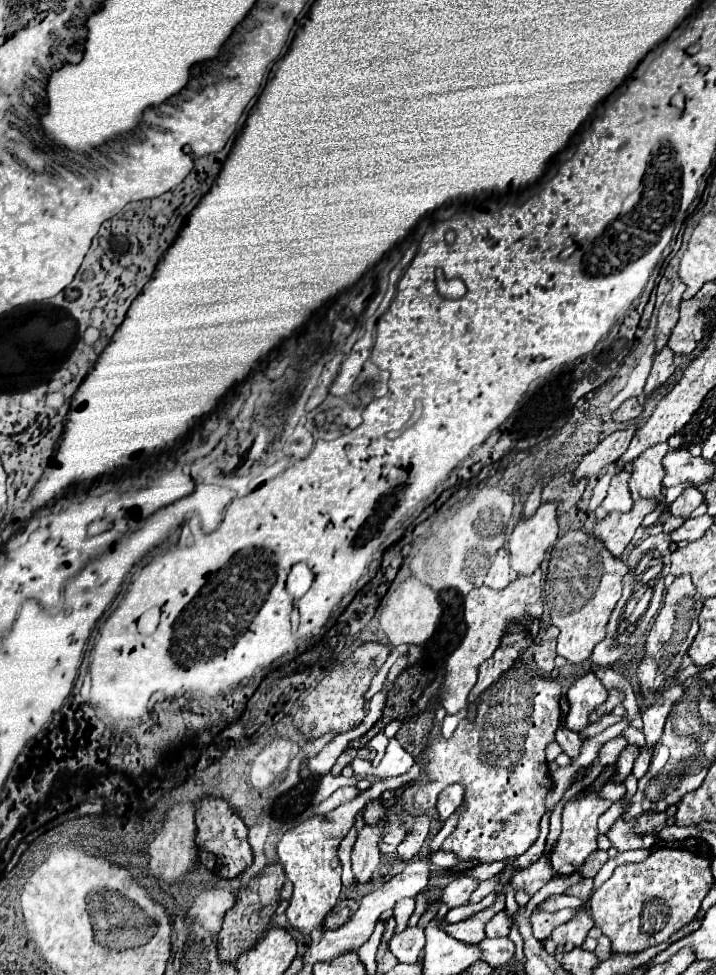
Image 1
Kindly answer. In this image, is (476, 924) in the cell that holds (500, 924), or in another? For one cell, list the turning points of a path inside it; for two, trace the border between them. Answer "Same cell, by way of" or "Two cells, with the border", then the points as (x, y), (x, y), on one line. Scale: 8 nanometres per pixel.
Two cells, with the border (487, 938), (485, 926), (487, 926), (488, 921), (491, 921), (491, 918), (497, 912), (505, 909)

